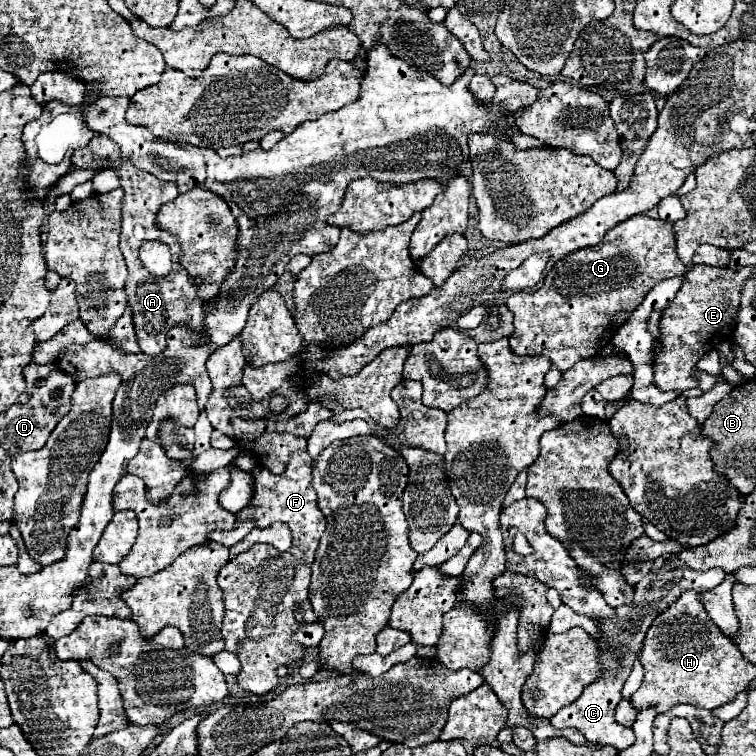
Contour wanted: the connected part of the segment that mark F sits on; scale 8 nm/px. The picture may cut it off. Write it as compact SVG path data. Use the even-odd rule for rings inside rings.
M306 451L292 453L284 475L274 475L265 467L256 465L253 478L254 497L242 511L236 513L236 523L254 519L258 527L264 527L262 519L266 519L266 525L284 521L292 531L292 547L288 551L278 551L268 543L252 545L248 553L240 553L220 569L218 585L224 593L226 607L222 621L222 639L226 643L224 649L234 651L242 665L238 673L238 685L244 691L262 695L276 687L278 665L298 661L304 655L304 647L292 639L292 633L298 627L294 615L296 607L300 607L306 623L316 621L308 599L308 585L314 551L326 527L326 519L318 509L316 491L310 483L312 459ZM238 641L242 641L242 649L236 649Z

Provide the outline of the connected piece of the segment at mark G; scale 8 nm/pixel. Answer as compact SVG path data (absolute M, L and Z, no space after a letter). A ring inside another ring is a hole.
M634 215L612 227L598 245L556 261L538 291L506 299L514 313L510 347L518 355L546 355L556 369L568 371L576 361L598 355L658 281L686 271L676 255L672 223Z

